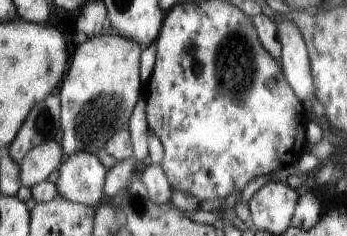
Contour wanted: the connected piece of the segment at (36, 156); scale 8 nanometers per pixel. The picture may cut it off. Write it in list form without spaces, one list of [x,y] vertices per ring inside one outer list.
[[[48,141],[35,146],[20,165],[20,182],[31,189],[48,180],[50,174],[60,169],[64,160],[62,146],[55,141]]]

